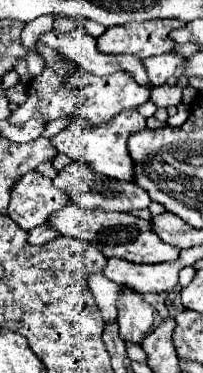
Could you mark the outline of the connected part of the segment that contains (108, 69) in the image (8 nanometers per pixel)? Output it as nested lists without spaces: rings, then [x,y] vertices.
[[[49,31],[41,35],[39,43],[45,43],[47,47],[57,49],[61,55],[73,59],[79,67],[93,75],[109,75],[117,71],[127,71],[133,75],[137,83],[143,87],[151,87],[147,69],[141,59],[135,55],[101,55],[97,49],[97,39],[91,37],[85,31],[73,31],[73,35]]]

